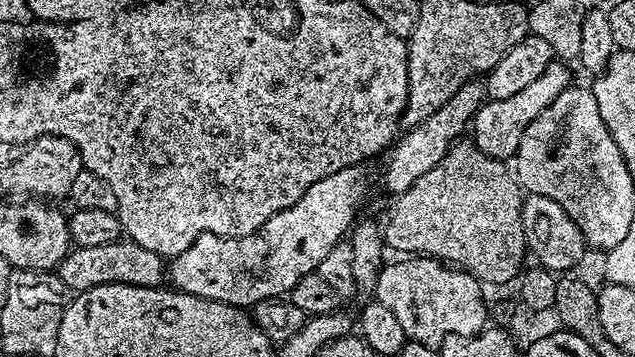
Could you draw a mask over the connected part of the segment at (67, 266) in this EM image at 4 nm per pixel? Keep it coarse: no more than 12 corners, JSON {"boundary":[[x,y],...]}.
{"boundary":[[118,240],[70,249],[55,267],[73,292],[160,287],[163,259]]}

